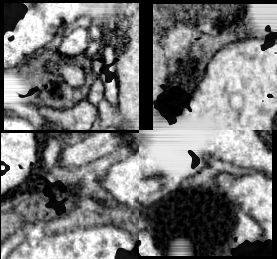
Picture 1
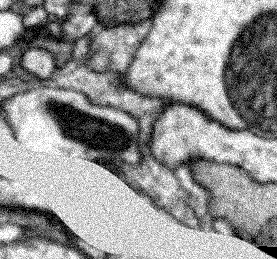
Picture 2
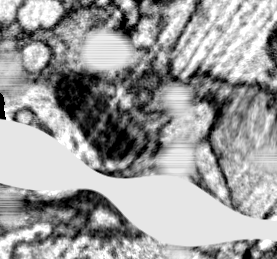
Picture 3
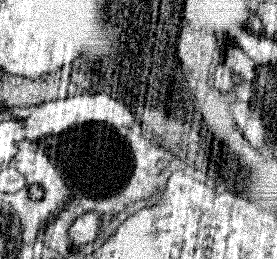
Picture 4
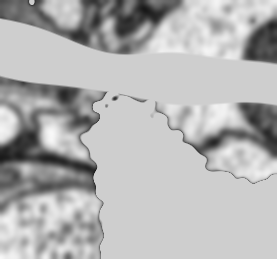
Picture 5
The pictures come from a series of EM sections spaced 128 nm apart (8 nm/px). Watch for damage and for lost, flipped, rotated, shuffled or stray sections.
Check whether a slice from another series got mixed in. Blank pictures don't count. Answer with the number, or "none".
none

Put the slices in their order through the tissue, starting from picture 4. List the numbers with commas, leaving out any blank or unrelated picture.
4, 1, 5, 2, 3

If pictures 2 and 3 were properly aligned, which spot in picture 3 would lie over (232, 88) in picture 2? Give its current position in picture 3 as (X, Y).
(273, 57)

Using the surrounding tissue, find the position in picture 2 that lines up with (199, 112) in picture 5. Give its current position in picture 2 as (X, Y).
(187, 82)

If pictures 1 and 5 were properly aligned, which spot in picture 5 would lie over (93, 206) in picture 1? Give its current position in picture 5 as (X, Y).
(83, 168)

